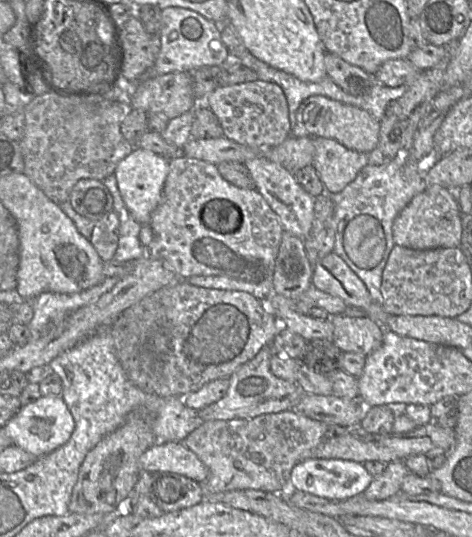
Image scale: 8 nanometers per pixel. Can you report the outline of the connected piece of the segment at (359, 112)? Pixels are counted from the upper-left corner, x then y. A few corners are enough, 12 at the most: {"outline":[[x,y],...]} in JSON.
{"outline":[[311,96],[296,121],[311,137],[358,152],[378,146],[380,122],[359,107]]}

